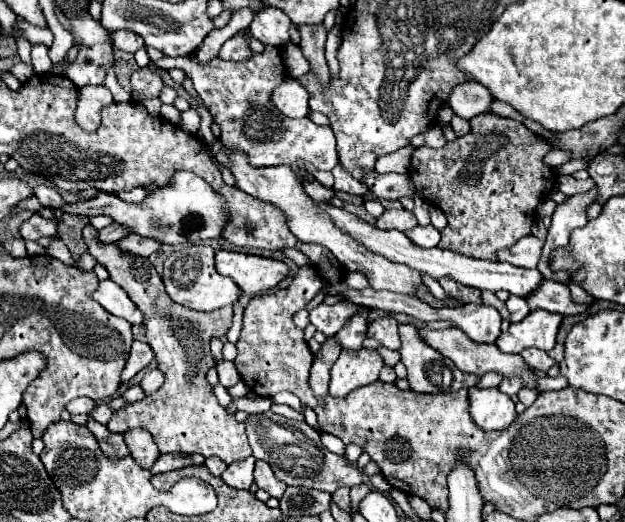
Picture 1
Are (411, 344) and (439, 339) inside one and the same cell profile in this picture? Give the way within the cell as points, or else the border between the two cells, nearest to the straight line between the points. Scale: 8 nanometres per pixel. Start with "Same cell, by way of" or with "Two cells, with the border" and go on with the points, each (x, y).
Two cells, with the border (416, 327), (420, 338), (428, 346), (440, 352), (444, 358), (452, 360), (462, 372), (477, 374), (481, 377)

